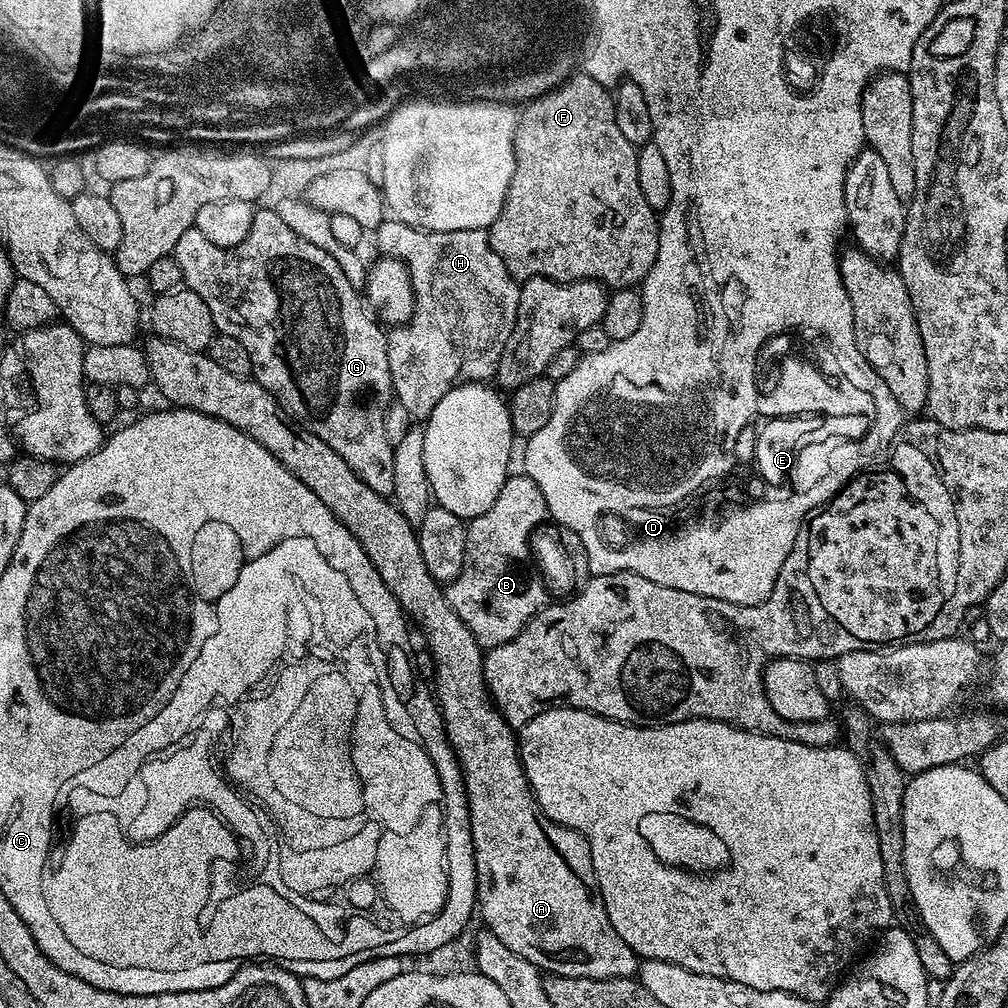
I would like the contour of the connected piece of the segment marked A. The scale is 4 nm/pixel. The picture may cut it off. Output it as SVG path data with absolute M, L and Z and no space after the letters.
M152 338L148 345L143 345L142 351L148 358L151 383L156 383L157 390L169 400L169 405L213 416L234 426L238 431L245 432L254 438L254 442L270 450L270 454L274 454L274 458L278 458L278 462L282 462L282 466L286 466L294 478L314 490L314 494L322 498L325 506L367 550L370 562L374 562L374 570L378 570L382 582L386 582L390 594L394 594L411 623L415 627L417 624L424 631L428 648L432 651L432 660L436 663L434 699L444 720L448 741L456 751L456 759L460 761L460 770L464 774L476 859L476 903L479 919L481 916L488 923L485 924L487 931L493 932L499 940L506 942L506 946L510 946L510 950L514 950L514 954L526 958L544 974L599 980L635 977L638 972L638 957L634 949L626 946L622 938L618 938L618 930L610 926L602 894L596 887L588 839L581 832L567 828L565 824L555 824L536 805L536 797L532 795L532 788L520 761L517 733L505 722L499 707L492 703L484 684L484 652L462 618L458 618L458 614L454 614L448 605L445 589L426 570L417 540L417 529L400 513L398 507L359 480L354 470L350 470L350 466L346 466L346 462L342 462L342 458L338 458L338 454L334 454L326 442L297 431L276 399L255 379L230 374L204 352L181 348L171 340Z

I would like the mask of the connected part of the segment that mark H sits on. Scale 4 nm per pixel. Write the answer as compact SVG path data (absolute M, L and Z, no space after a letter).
M385 218L374 229L374 236L379 255L400 260L412 283L414 315L407 324L393 327L387 333L388 361L395 403L401 404L413 421L424 422L434 406L438 406L438 402L442 402L442 398L459 384L488 382L495 377L504 343L514 330L520 284L508 273L498 254L494 254L488 244L488 233L483 228L424 232L398 219Z

